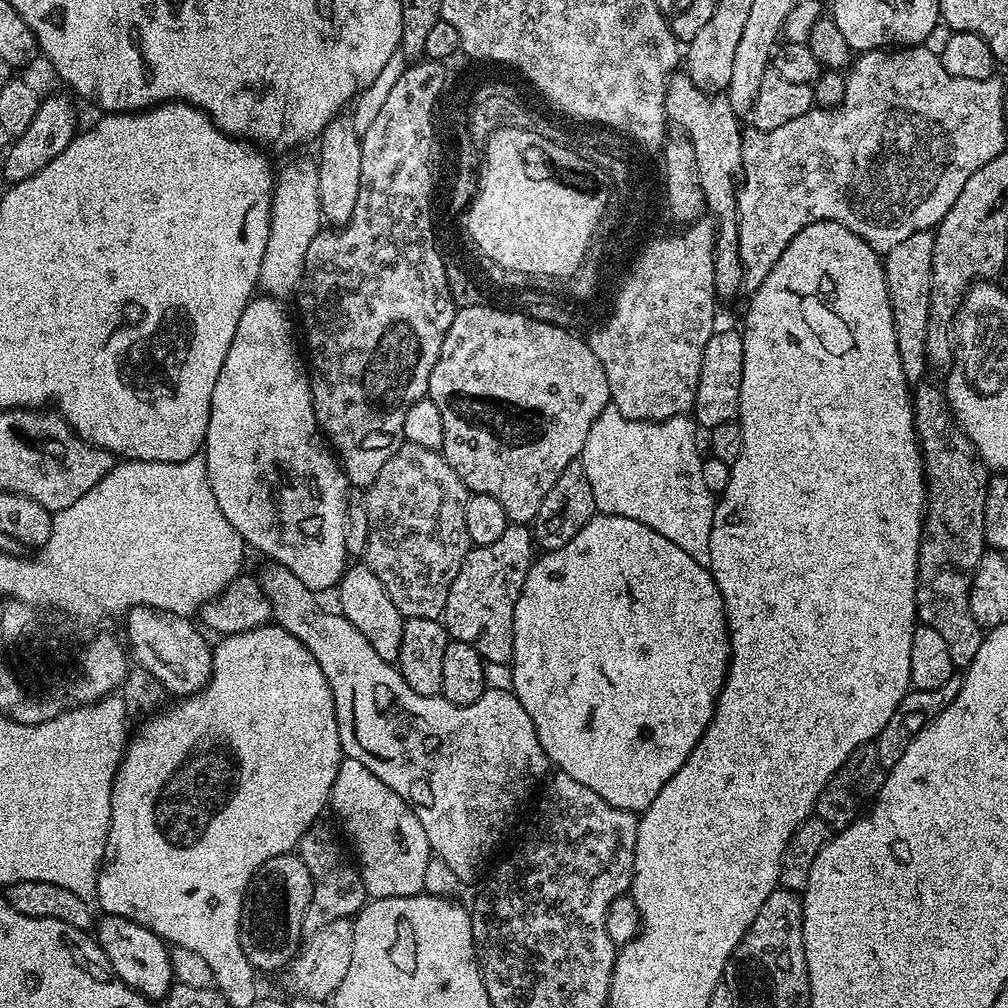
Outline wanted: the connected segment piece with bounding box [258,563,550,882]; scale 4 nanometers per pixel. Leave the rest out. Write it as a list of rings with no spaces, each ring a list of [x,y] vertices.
[[[278,563],[271,567],[272,572],[259,573],[258,579],[272,606],[272,620],[294,634],[294,638],[314,654],[314,662],[322,666],[322,674],[326,674],[334,698],[341,753],[349,760],[362,762],[370,774],[378,774],[394,794],[412,805],[418,822],[422,822],[422,830],[426,830],[435,859],[446,862],[461,882],[474,879],[499,846],[512,815],[549,775],[548,755],[542,750],[542,742],[538,742],[530,714],[522,710],[522,702],[518,702],[515,692],[497,688],[485,687],[478,702],[470,706],[452,704],[441,695],[414,694],[414,690],[406,686],[399,667],[378,658],[374,646],[354,630],[345,616],[320,609],[317,593],[307,588],[298,574]]]

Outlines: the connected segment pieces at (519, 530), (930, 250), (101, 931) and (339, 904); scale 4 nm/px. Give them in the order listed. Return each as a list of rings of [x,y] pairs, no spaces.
[[[509,523],[498,542],[469,550],[446,598],[442,623],[449,637],[474,646],[487,663],[508,664],[514,654],[514,606],[533,559],[534,532],[527,524]]]
[[[931,231],[910,234],[903,242],[898,242],[894,250],[883,257],[886,286],[890,290],[890,304],[894,310],[894,334],[898,338],[898,358],[902,358],[902,370],[909,385],[915,386],[925,379],[928,368],[926,354],[926,326],[930,326],[930,290],[932,289],[932,259],[934,258],[934,235]]]
[[[104,914],[95,925],[94,939],[106,954],[110,966],[114,966],[118,978],[126,982],[126,986],[153,1002],[163,1001],[167,997],[174,983],[172,953],[169,945],[158,934],[133,920]]]
[[[324,822],[312,824],[306,830],[306,834],[302,834],[298,855],[306,870],[310,870],[312,879],[310,906],[306,906],[306,918],[302,922],[304,936],[312,936],[318,930],[322,930],[322,926],[330,926],[330,922],[355,917],[366,903],[364,879],[360,876],[359,867],[353,863],[350,856],[348,861],[348,856],[340,849],[335,834],[324,825]]]

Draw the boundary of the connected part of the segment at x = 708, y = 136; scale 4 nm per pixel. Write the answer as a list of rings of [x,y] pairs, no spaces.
[[[676,74],[669,79],[668,92],[664,95],[664,111],[667,119],[671,123],[673,120],[680,127],[677,129],[692,143],[704,203],[707,211],[713,212],[711,215],[718,225],[714,258],[714,290],[721,301],[732,300],[736,295],[741,295],[744,283],[736,225],[736,190],[742,170],[741,119],[736,117],[734,110],[730,110],[727,95],[705,92],[687,74]]]

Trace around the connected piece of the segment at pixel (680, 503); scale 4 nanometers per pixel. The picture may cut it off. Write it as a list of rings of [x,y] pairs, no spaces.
[[[609,406],[598,414],[594,426],[590,426],[590,434],[586,434],[586,446],[582,446],[578,463],[584,468],[586,482],[590,482],[597,513],[634,518],[634,522],[642,522],[650,526],[650,530],[658,530],[662,538],[670,538],[674,546],[682,546],[694,562],[707,565],[717,497],[706,490],[702,478],[704,460],[696,445],[696,432],[697,425],[687,415],[665,420],[631,420],[617,408]]]

